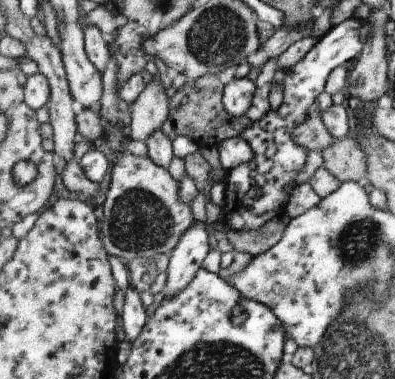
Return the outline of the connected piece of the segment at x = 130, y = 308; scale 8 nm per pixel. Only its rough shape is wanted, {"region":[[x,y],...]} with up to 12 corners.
{"region":[[129,282],[122,312],[125,339],[141,336],[147,309]]}

